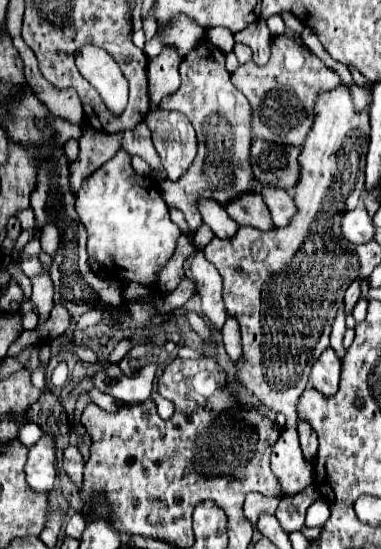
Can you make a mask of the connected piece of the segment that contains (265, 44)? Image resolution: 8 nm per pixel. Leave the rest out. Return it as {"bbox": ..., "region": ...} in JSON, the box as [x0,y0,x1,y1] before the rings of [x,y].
{"bbox":[234,18,270,66],"region":[[[258,18],[258,22],[252,22],[250,26],[246,26],[246,30],[234,34],[236,42],[242,42],[242,44],[248,44],[252,48],[252,60],[258,64],[258,66],[264,66],[270,58],[270,32],[268,32],[268,26],[266,26],[266,20],[264,18]]]}

